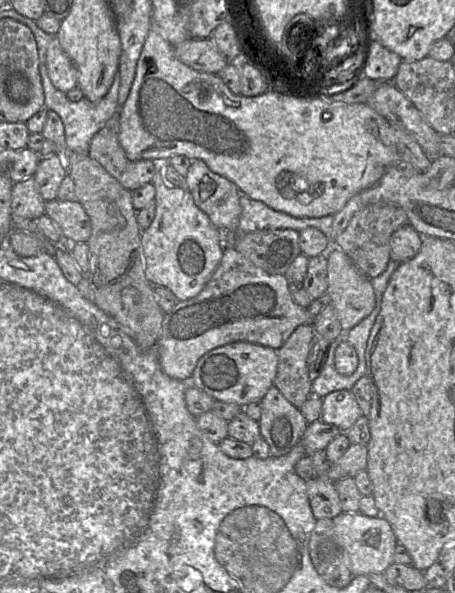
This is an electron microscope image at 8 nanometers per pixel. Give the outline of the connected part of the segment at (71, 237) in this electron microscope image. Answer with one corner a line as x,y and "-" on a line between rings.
54,199
46,202
45,214
59,228
64,246
87,243
91,232
91,222
88,214
78,201
61,201

